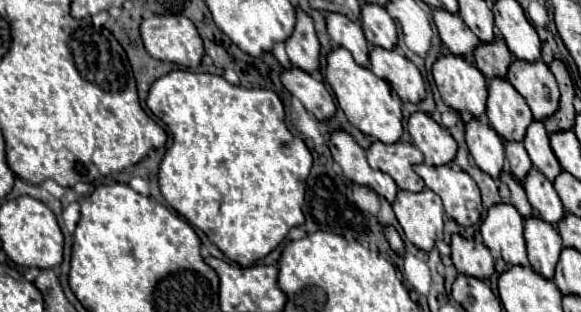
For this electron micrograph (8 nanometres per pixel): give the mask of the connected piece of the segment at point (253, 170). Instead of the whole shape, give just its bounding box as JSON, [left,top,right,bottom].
[146,70,312,266]

